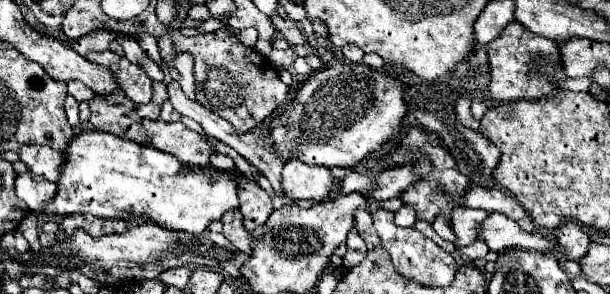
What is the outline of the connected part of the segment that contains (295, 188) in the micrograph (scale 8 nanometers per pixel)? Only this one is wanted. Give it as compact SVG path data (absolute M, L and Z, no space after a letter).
M287 161L281 179L283 191L291 199L317 199L323 201L331 193L337 195L343 189L343 179L337 187L333 187L333 173L331 169L303 165L303 161Z

